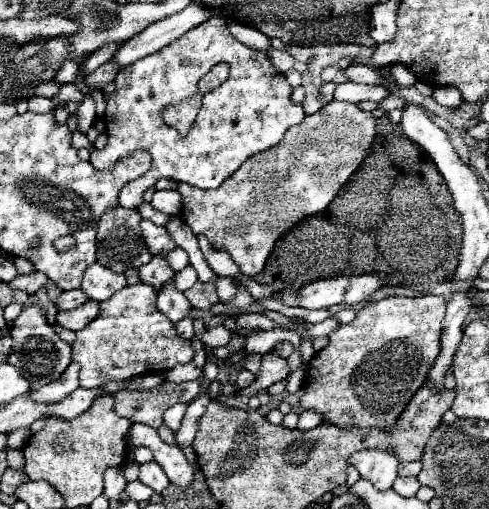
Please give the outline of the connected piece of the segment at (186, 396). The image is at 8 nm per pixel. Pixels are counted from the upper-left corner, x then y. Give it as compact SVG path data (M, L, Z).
M164 381L150 391L116 391L114 413L132 423L144 423L154 429L162 425L162 413L176 403L190 403L200 393L198 381L170 383Z

